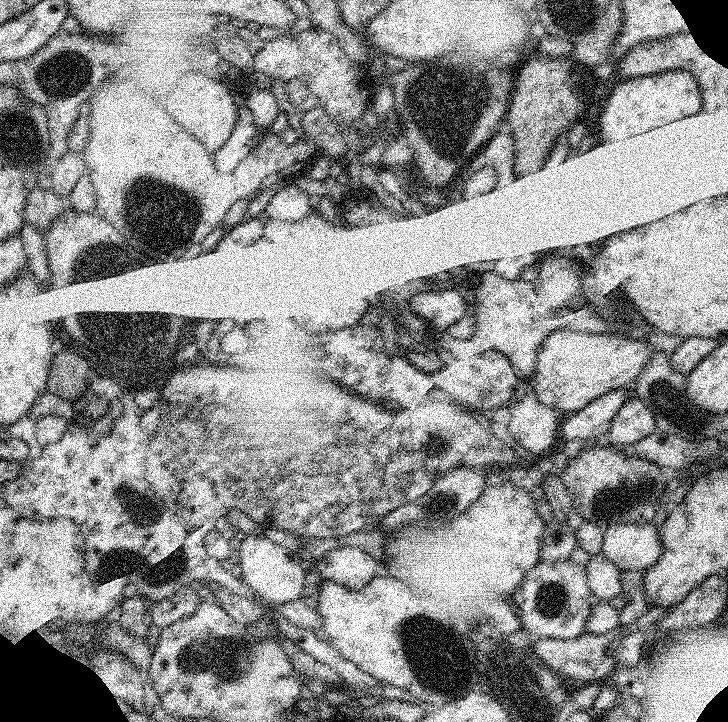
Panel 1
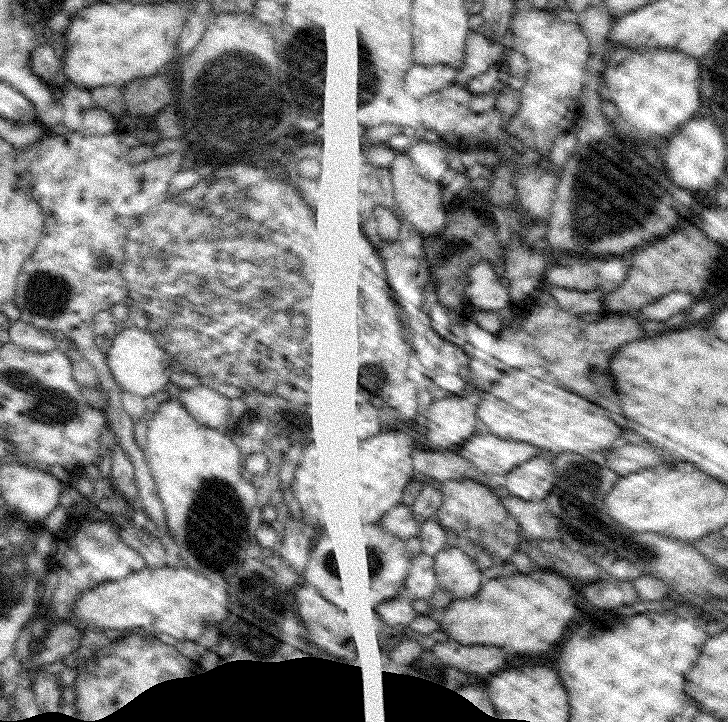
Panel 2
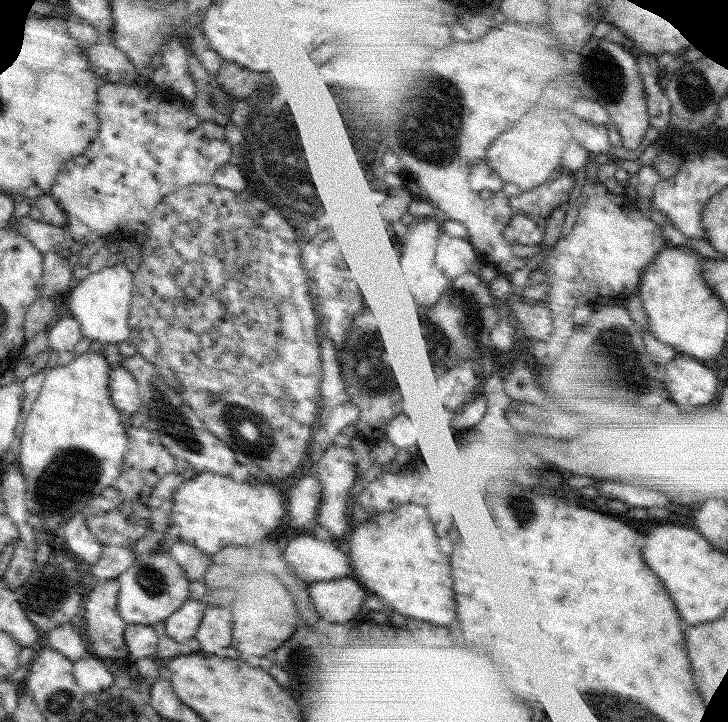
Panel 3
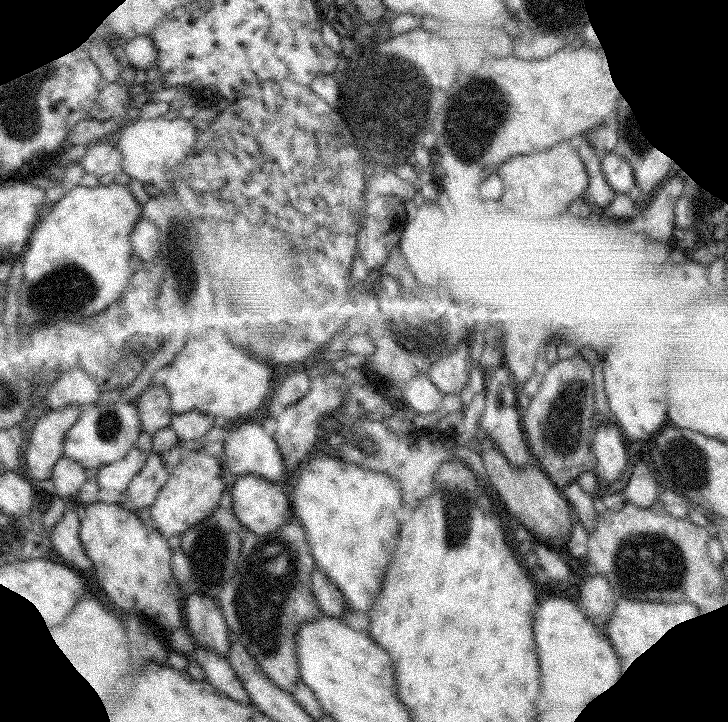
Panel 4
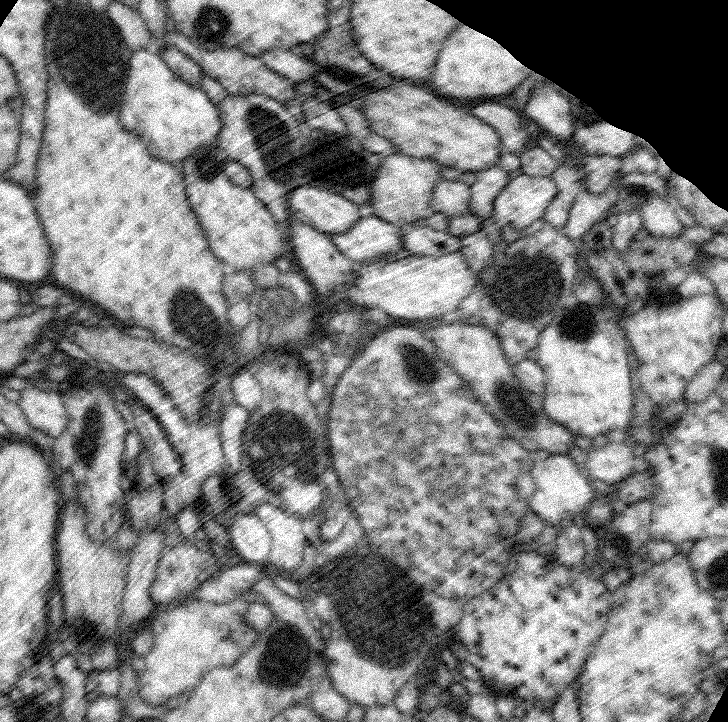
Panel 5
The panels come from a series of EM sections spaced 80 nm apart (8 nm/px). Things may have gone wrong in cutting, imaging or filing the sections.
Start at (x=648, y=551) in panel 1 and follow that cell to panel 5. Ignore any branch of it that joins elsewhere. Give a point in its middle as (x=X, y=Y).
(x=451, y=198)

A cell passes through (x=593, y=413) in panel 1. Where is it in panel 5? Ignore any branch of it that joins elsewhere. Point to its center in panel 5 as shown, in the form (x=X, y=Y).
(x=376, y=235)

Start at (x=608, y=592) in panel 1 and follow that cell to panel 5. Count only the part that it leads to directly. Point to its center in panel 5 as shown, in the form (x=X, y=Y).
(x=492, y=180)

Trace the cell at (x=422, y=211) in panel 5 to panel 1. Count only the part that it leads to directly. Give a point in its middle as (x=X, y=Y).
(x=607, y=486)

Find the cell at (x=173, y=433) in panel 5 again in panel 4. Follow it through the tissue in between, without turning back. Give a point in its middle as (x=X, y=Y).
(x=501, y=420)

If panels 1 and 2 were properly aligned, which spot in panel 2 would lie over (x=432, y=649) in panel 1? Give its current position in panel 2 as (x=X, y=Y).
(x=218, y=524)

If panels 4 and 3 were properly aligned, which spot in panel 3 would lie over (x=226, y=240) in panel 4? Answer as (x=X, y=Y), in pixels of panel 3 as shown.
(x=192, y=367)

